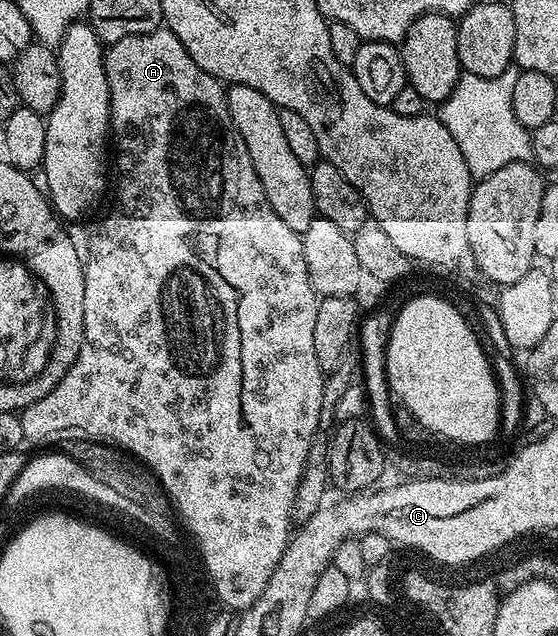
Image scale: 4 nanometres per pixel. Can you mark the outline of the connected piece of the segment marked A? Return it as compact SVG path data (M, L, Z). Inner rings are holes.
M159 29L136 37L124 37L121 41L109 44L105 48L104 54L106 57L108 89L110 90L110 135L112 136L113 150L114 147L118 150L118 192L114 195L114 208L99 221L98 228L95 229L94 236L90 239L90 256L87 254L84 259L86 268L84 337L86 340L82 343L78 360L74 362L72 369L68 369L68 373L64 373L64 377L55 385L52 393L40 397L40 401L28 405L20 412L22 437L27 444L62 443L65 439L68 439L67 441L90 440L113 445L122 451L123 449L131 451L139 459L135 459L139 464L145 465L153 472L154 478L158 480L161 489L169 495L171 504L176 508L177 514L179 516L182 514L187 529L194 534L194 539L198 542L196 551L200 556L201 566L204 568L206 575L210 574L210 579L214 582L214 591L218 594L219 601L223 603L222 607L234 613L241 613L248 610L257 601L260 593L264 593L264 585L268 585L268 577L272 577L272 573L284 553L286 544L292 538L290 523L292 524L294 519L296 493L306 468L310 446L314 444L314 440L320 431L318 422L320 421L320 409L322 408L322 384L324 382L324 365L316 357L316 313L318 312L320 297L312 289L312 281L308 277L308 265L304 261L302 236L299 232L288 229L288 225L284 225L284 221L280 221L280 217L276 217L276 209L272 209L272 205L264 193L264 185L260 185L260 177L256 177L252 157L248 157L248 149L244 145L236 125L232 125L232 117L228 113L226 91L223 84L215 79L213 75L209 75L204 69L200 69L200 65L196 65L196 61L192 61L188 49L184 49L184 45L180 45L180 41L174 37L169 29Z

